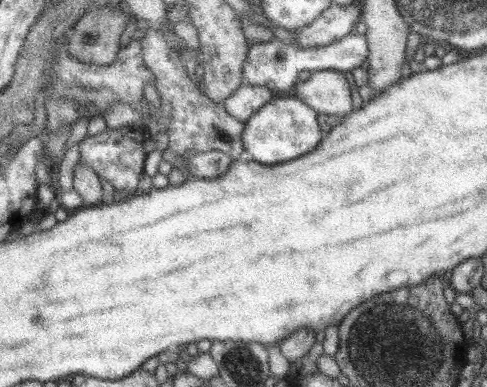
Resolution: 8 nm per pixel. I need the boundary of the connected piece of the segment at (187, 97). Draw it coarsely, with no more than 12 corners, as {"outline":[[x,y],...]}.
{"outline":[[166,38],[139,39],[154,76],[159,131],[176,155],[234,161],[243,124],[187,77]]}

